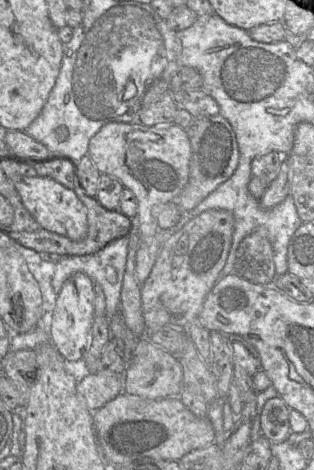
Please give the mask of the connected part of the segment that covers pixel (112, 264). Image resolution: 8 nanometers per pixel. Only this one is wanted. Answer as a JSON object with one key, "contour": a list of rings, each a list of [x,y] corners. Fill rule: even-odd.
{"contour":[[[123,236],[113,240],[93,254],[62,256],[62,258],[55,264],[55,272],[52,279],[54,291],[58,294],[64,282],[71,275],[76,272],[82,272],[90,277],[94,283],[97,283],[102,287],[106,300],[106,317],[110,319],[114,314],[120,312],[121,288],[126,267],[128,242],[128,236]]]}

